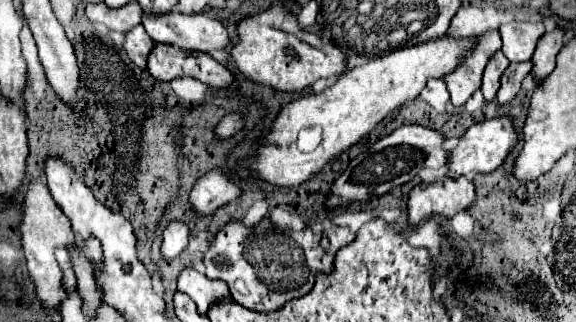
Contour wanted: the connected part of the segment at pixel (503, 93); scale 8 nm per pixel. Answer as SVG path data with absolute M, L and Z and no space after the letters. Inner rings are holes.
M526 61L526 63L510 63L508 65L508 69L502 75L502 85L498 89L498 95L496 95L496 101L500 105L506 105L516 97L516 93L520 91L522 79L530 73L530 69L532 69L530 61Z

